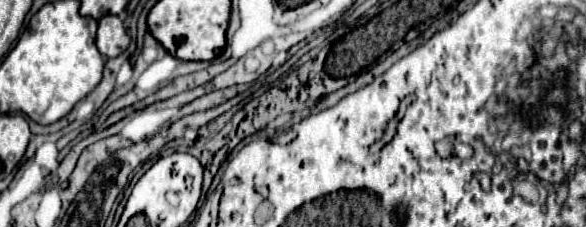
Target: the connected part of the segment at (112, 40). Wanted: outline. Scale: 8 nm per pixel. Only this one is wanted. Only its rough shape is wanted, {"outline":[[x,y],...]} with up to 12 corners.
{"outline":[[117,16],[97,20],[103,58],[123,54],[131,38]]}

